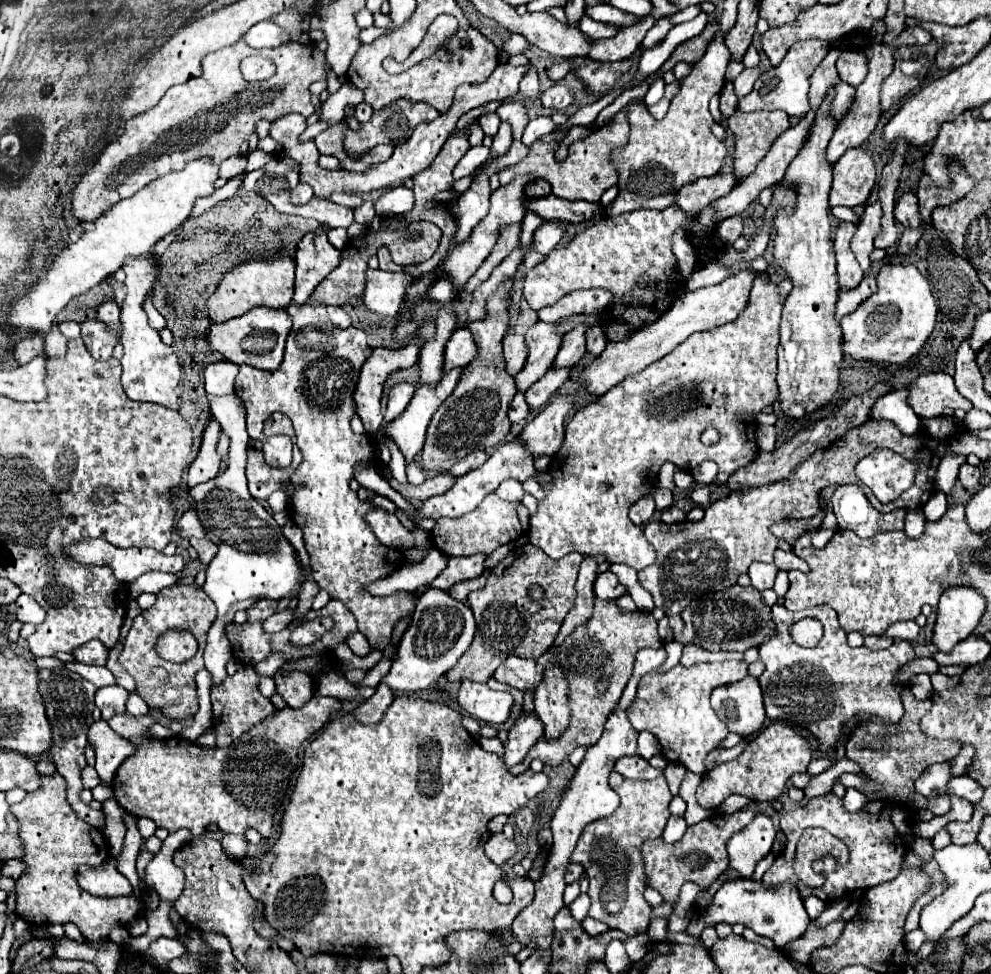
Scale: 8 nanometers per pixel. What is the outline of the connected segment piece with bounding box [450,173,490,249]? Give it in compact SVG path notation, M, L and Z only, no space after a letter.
M478 173L472 179L472 185L460 195L458 199L458 209L460 209L460 217L458 217L458 233L450 245L450 249L462 241L466 241L466 237L470 235L470 231L478 225L478 221L482 221L482 217L486 217L488 213L488 197L490 197L490 183L488 183L488 175L486 173Z

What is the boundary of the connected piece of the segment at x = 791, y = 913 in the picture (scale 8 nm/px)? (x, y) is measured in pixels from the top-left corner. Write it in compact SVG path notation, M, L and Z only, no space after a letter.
M734 879L734 881L726 881L714 895L714 903L712 907L708 907L706 911L698 913L686 933L690 937L700 937L704 927L714 927L718 923L742 923L748 929L752 929L758 935L770 937L778 949L782 949L786 943L798 939L810 925L810 917L804 909L804 903L800 899L798 887L794 883L782 883L776 887L768 887L764 883L758 883L754 879Z

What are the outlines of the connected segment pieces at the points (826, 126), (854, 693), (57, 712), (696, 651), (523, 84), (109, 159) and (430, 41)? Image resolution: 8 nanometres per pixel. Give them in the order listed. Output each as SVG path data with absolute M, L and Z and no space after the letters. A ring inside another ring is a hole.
M834 89L816 113L802 149L792 159L780 185L796 193L794 209L788 213L778 209L774 217L774 261L788 273L794 287L784 303L778 347L778 393L780 407L786 417L800 419L826 405L838 391L842 353L842 329L834 319L838 301L838 275L832 247L832 229L828 221L828 193L832 187L832 163L826 159L826 147L836 131L836 121L830 115Z
M820 605L804 611L788 611L786 607L772 607L772 621L776 635L760 645L760 659L766 665L760 675L760 687L764 693L766 717L772 721L784 721L790 725L804 725L818 741L820 753L828 755L840 739L840 729L854 717L862 717L858 725L880 717L888 725L894 725L904 715L900 691L908 685L892 685L898 669L914 659L914 649L906 641L896 641L888 649L870 651L866 647L848 647L846 633L840 629L834 609ZM814 617L824 625L824 637L814 649L796 645L790 637L790 627L804 619Z
M56 667L56 669L38 669L38 691L42 695L44 707L46 707L46 717L52 727L52 761L58 769L58 773L66 779L68 783L68 797L72 809L90 825L96 829L104 829L104 817L102 811L94 811L88 805L80 801L80 791L82 791L82 781L80 781L80 771L86 767L84 759L84 747L88 745L86 733L88 727L92 725L92 711L94 711L94 695L98 691L96 685L90 681L82 679L80 675L68 671L66 667Z
M686 645L682 651L682 665L684 667L692 667L698 663L710 663L710 661L726 661L726 659L744 659L744 653L734 653L734 651L726 651L726 653L710 653L698 645Z
M530 65L530 69L524 73L524 77L520 81L520 95L522 97L528 97L528 99L536 99L540 95L536 65Z
M238 41L212 53L204 59L202 77L174 85L154 109L124 123L122 133L110 141L100 159L76 185L72 215L78 221L94 221L102 211L132 197L146 183L182 169L188 161L210 157L220 165L232 155L246 155L248 139L256 131L256 121L274 121L286 113L300 113L304 117L315 113L310 83L324 79L324 53L318 51L316 45L298 45L290 41L274 49L250 49ZM248 55L270 57L276 65L276 75L262 83L244 81L240 61Z
M440 15L436 18L434 23L428 27L428 33L424 35L422 43L410 53L408 59L404 59L402 63L398 63L393 58L386 58L383 61L383 67L388 73L400 73L400 71L406 71L410 69L412 65L424 61L426 57L434 55L436 49L448 41L456 34L458 28L458 21L451 15Z

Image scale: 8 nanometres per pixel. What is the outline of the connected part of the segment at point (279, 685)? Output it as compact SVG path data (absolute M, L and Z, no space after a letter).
M290 671L288 675L276 673L274 681L276 681L276 691L284 697L284 701L292 709L302 707L314 695L314 683L308 673L302 673L302 671Z

